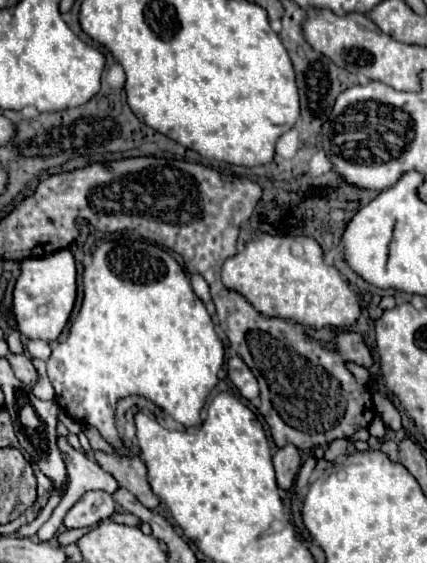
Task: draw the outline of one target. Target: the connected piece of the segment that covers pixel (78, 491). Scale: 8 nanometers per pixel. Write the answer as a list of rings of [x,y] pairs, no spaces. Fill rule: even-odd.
[[[59,436],[57,446],[65,458],[65,466],[67,466],[67,474],[69,474],[69,488],[63,496],[63,500],[57,504],[57,508],[53,510],[51,518],[39,528],[37,538],[41,542],[51,542],[59,530],[59,526],[63,524],[63,518],[67,514],[67,510],[89,490],[103,490],[103,492],[115,492],[119,488],[117,480],[105,472],[101,466],[97,466],[97,462],[89,456],[85,456],[83,452],[75,450],[73,446],[69,446],[65,436]]]

